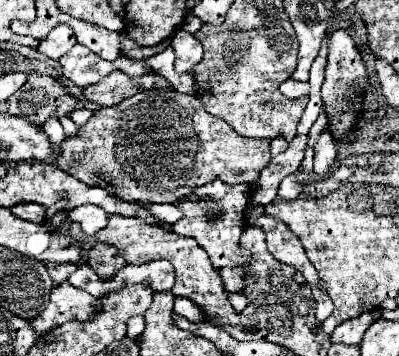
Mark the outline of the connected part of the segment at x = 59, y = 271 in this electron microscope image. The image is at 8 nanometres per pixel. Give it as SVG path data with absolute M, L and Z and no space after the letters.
M47 262L45 266L47 266L49 276L51 276L51 280L53 280L53 284L55 284L55 286L57 286L57 284L61 284L61 282L65 282L65 280L69 278L69 274L73 274L73 272L77 270L77 266L75 266L75 264L71 264L71 262L65 262L65 264Z

